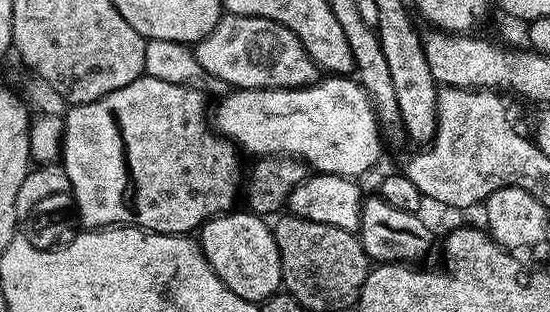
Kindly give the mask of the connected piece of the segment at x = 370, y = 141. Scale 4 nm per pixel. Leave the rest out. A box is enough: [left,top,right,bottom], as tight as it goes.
[214,75,382,179]

